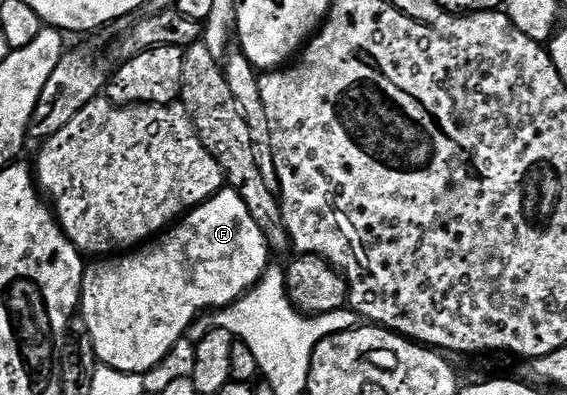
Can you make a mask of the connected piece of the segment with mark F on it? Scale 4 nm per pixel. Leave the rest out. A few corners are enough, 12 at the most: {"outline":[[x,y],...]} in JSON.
{"outline":[[223,187],[87,264],[101,364],[144,374],[271,264]]}

